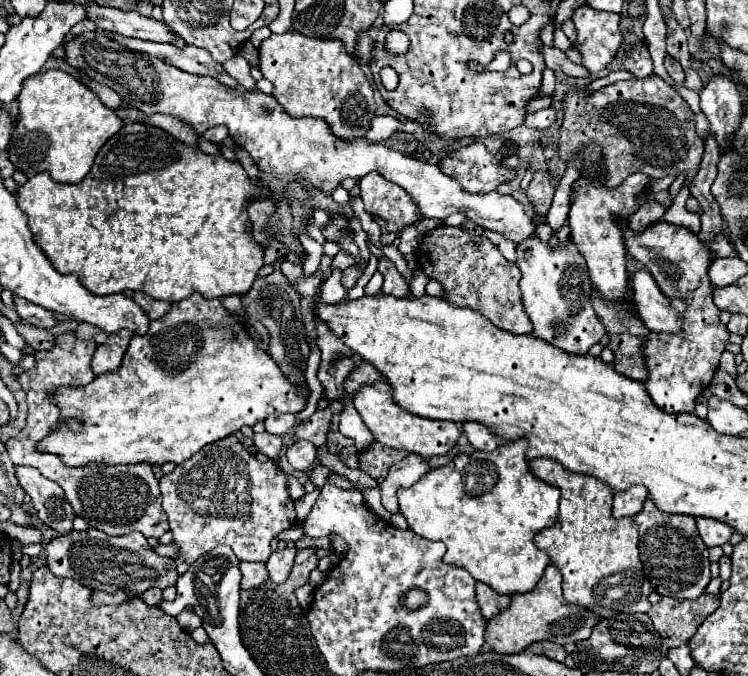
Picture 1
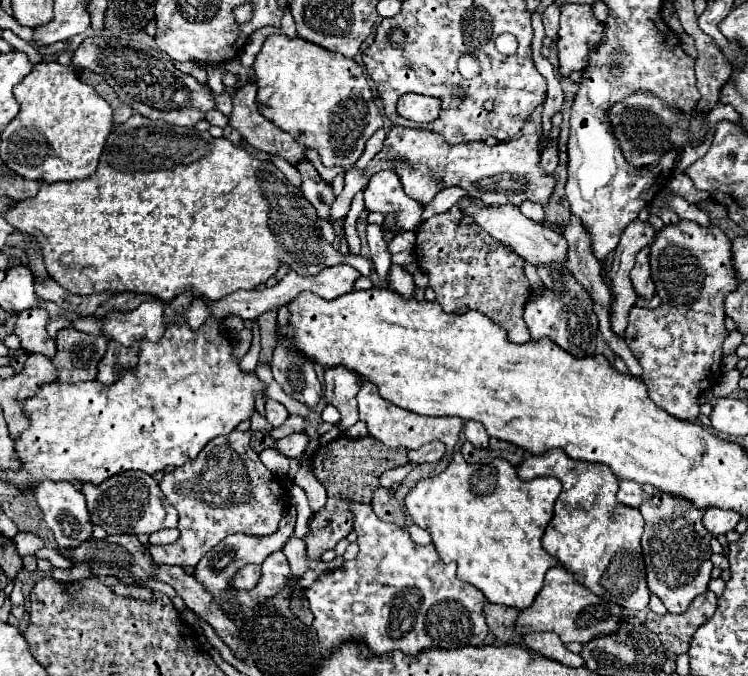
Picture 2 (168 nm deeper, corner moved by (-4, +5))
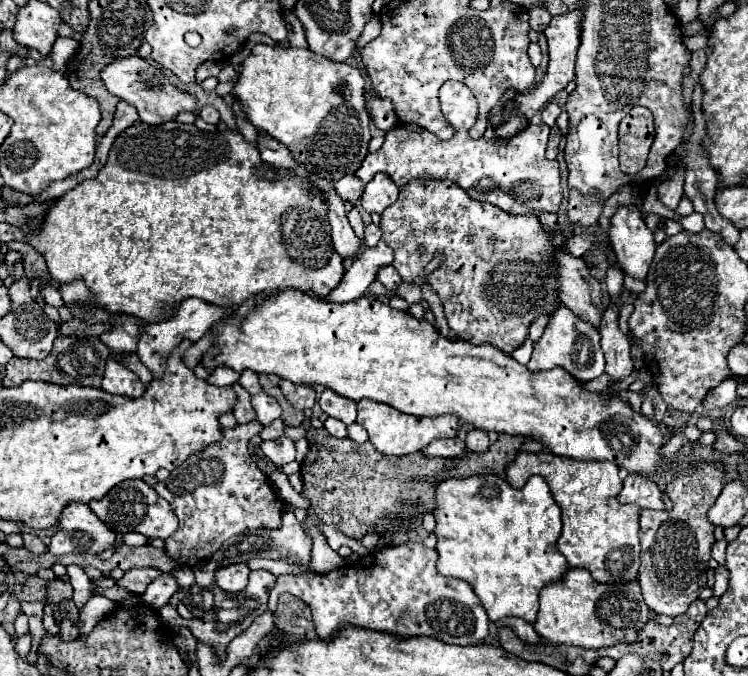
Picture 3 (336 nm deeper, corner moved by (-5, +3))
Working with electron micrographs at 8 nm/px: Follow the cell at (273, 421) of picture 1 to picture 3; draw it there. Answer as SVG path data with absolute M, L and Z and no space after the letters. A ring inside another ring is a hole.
M256 394L256 396L252 396L252 406L254 406L254 410L256 410L256 416L258 416L258 422L262 424L262 426L266 426L266 424L272 424L276 418L280 418L280 414L282 414L282 408L280 408L280 404L272 398L272 396L266 396L266 394Z

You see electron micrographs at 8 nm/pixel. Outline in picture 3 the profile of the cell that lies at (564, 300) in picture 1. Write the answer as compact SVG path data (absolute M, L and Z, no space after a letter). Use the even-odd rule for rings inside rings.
M558 308L548 320L548 326L544 328L540 340L534 344L532 358L526 366L532 372L562 366L580 382L590 382L604 372L604 354L600 348L600 334L590 322L584 322L580 316L576 316L568 308Z

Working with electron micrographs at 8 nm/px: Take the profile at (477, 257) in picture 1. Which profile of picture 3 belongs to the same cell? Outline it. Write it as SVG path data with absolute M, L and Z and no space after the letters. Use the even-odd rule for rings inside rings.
M412 180L400 190L398 200L386 208L380 228L384 242L394 250L392 266L400 272L404 282L422 284L426 262L436 254L444 254L444 264L430 272L426 280L442 300L448 326L456 336L470 340L472 344L490 342L510 354L524 344L530 322L556 302L558 282L548 264L554 246L538 228L536 216L514 216L488 202L476 202L450 180ZM420 244L426 248L422 256L418 254Z

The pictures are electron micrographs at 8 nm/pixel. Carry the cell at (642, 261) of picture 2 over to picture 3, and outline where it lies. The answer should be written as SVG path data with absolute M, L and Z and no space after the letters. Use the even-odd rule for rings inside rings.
M620 206L612 216L610 242L622 270L636 280L646 280L656 242L636 206Z

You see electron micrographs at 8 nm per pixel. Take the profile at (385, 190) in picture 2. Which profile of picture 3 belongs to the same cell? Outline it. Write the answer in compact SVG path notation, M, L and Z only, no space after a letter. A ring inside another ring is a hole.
M378 174L374 176L366 188L364 188L364 194L360 198L360 206L368 212L376 212L376 214L382 214L388 206L392 206L398 198L398 186L394 184L394 180L390 180L390 176L386 174Z

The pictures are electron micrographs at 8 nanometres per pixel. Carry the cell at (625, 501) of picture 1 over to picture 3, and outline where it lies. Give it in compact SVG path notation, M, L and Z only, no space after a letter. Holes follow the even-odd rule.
M628 474L624 478L624 488L622 488L618 500L622 504L628 504L628 502L638 504L640 508L664 510L662 492L660 492L658 484L646 476L638 476L638 474Z

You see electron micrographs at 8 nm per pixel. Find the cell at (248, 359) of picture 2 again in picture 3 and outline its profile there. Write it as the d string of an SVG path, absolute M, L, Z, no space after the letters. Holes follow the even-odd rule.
M242 372L242 374L240 374L238 384L240 384L244 390L248 390L252 396L260 393L262 390L260 382L258 382L258 374L256 374L256 372Z

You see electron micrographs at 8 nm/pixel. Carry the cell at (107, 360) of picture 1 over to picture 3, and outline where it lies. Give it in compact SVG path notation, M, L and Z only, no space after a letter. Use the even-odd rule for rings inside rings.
M110 358L106 362L106 372L102 378L102 390L110 394L124 394L130 398L138 398L144 392L142 380L128 368L124 368L120 362Z

